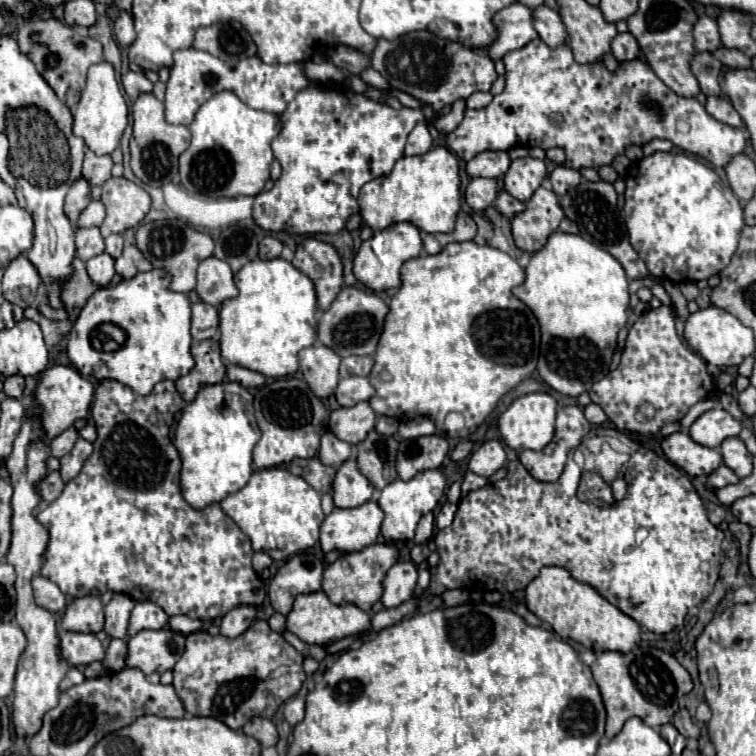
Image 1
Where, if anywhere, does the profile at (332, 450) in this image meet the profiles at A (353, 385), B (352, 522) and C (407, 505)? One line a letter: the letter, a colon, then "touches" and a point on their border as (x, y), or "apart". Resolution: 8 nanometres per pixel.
A: apart
B: apart
C: apart

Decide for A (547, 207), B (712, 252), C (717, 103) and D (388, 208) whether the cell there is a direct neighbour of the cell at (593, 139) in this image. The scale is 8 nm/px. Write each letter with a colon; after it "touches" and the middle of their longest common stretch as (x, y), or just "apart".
A: apart
B: touches (697, 157)
C: touches (721, 121)
D: touches (452, 152)

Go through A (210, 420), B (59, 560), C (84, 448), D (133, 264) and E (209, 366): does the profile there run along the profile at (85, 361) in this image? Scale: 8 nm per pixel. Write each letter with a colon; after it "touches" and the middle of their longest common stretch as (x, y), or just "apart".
A: apart
B: touches (131, 388)
C: apart
D: touches (137, 272)
E: touches (193, 364)

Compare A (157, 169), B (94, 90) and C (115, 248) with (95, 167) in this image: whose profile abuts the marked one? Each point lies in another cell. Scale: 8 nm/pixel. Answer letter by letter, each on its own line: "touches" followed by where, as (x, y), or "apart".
A: apart
B: touches (97, 153)
C: apart

